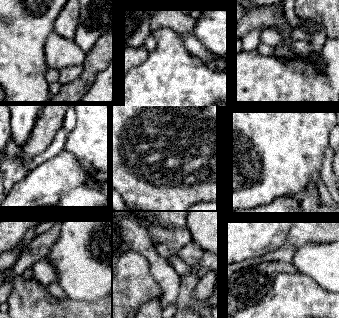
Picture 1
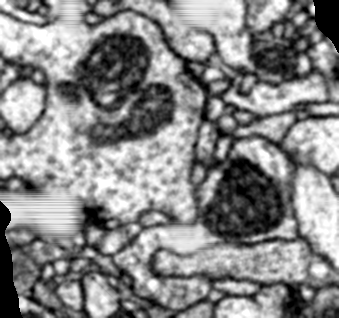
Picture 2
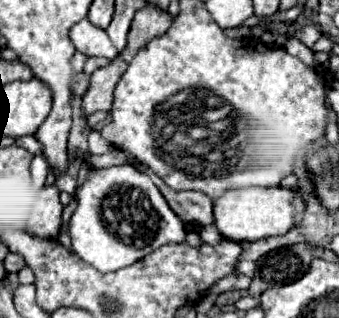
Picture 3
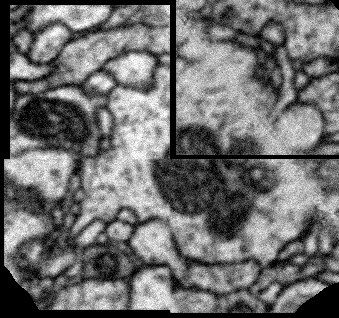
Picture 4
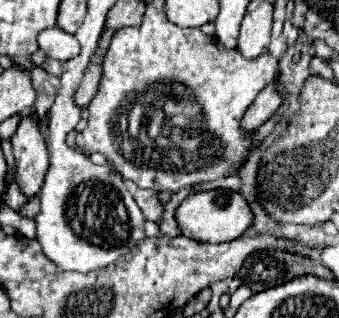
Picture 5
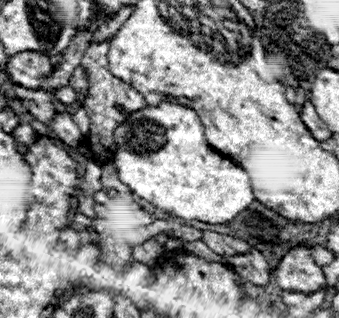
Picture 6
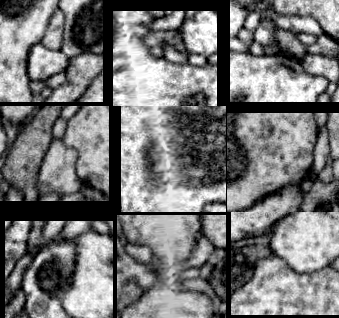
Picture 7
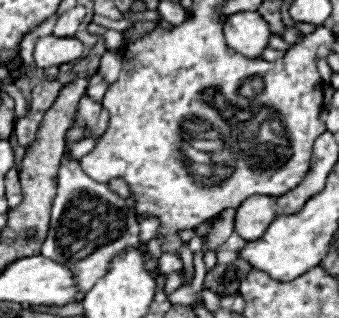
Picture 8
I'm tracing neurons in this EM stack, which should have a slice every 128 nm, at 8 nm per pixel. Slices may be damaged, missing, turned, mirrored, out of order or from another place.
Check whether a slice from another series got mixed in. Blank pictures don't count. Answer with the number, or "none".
6

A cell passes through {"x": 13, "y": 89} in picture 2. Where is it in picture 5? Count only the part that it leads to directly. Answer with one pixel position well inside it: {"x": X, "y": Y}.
{"x": 192, "y": 5}

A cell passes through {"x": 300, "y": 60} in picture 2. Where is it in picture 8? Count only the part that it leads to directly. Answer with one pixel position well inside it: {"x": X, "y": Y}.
{"x": 187, "y": 295}

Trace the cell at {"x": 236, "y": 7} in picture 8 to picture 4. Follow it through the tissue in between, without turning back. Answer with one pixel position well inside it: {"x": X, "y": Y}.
{"x": 334, "y": 96}

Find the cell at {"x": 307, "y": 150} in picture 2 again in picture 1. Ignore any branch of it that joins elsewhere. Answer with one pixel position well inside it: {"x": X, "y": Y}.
{"x": 91, "y": 256}

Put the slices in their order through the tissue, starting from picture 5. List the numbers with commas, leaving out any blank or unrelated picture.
5, 3, 1, 7, 4, 8, 2

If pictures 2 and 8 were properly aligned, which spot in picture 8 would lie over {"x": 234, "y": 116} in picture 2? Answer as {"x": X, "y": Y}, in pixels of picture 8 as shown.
{"x": 177, "y": 233}

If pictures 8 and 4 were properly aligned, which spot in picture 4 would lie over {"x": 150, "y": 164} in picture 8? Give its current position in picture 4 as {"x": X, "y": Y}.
{"x": 155, "y": 144}

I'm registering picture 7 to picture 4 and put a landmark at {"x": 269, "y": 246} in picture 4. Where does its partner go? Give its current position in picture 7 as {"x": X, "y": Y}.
{"x": 301, "y": 126}

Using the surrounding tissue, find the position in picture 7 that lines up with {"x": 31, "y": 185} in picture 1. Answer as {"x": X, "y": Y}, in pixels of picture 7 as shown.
{"x": 24, "y": 192}

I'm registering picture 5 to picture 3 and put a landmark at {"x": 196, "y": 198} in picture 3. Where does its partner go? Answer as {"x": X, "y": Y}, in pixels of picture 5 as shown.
{"x": 169, "y": 199}

